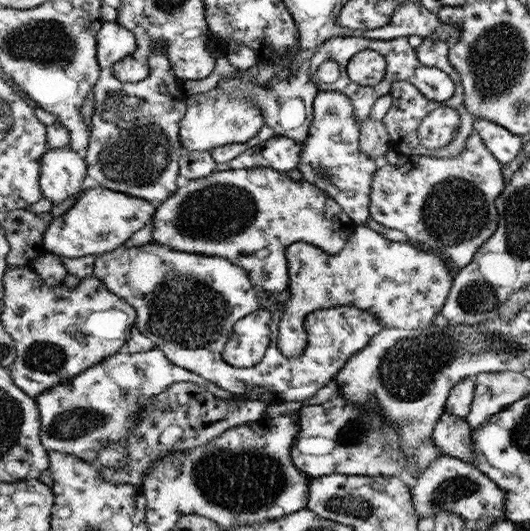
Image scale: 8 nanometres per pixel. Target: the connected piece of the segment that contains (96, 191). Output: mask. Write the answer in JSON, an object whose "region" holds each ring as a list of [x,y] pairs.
{"region":[[[97,185],[83,191],[74,206],[51,223],[46,232],[46,247],[50,252],[69,258],[105,254],[121,247],[138,230],[145,228],[155,211],[156,205],[142,197]]]}

